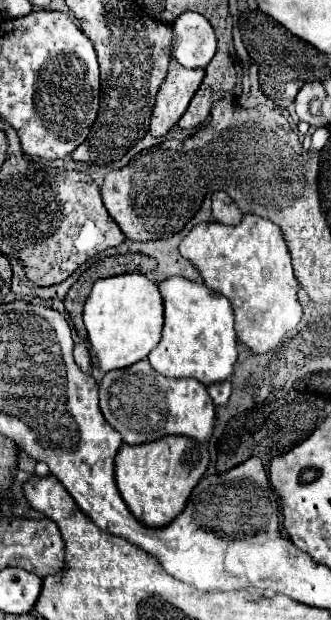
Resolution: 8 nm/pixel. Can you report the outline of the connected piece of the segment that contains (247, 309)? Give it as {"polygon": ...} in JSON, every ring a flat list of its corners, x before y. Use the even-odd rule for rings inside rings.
{"polygon":[[247,213,237,227,201,223,181,241,179,253,199,269,207,287,231,301,237,339,251,353,263,355,275,349,281,339,299,325,303,307,297,301,299,287,293,275,289,249,285,247,281,229,269,219]]}

